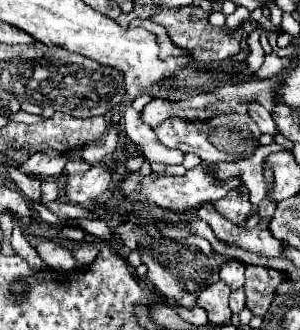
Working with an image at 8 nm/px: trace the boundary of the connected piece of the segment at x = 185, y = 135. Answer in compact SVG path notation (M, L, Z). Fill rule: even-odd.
M229 114L229 116L215 116L209 124L205 122L187 122L183 118L167 118L159 126L153 128L159 142L167 148L179 148L183 152L197 154L203 162L217 164L217 162L237 162L241 158L247 158L255 152L257 138L261 136L261 130L253 122L249 114Z

